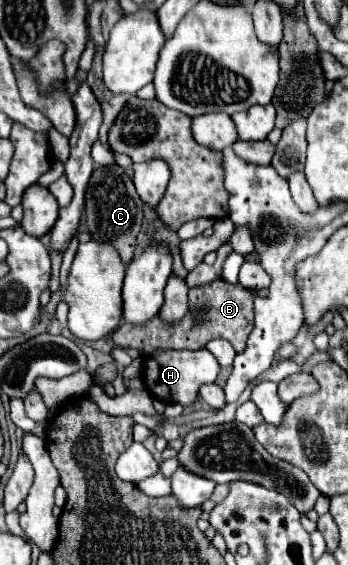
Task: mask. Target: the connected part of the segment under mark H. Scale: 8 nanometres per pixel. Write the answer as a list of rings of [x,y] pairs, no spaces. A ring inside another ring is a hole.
[[[207,349],[199,351],[157,351],[145,361],[143,381],[153,397],[163,399],[165,403],[181,403],[189,405],[197,397],[197,391],[203,383],[213,383],[219,375],[219,363],[215,355]]]

